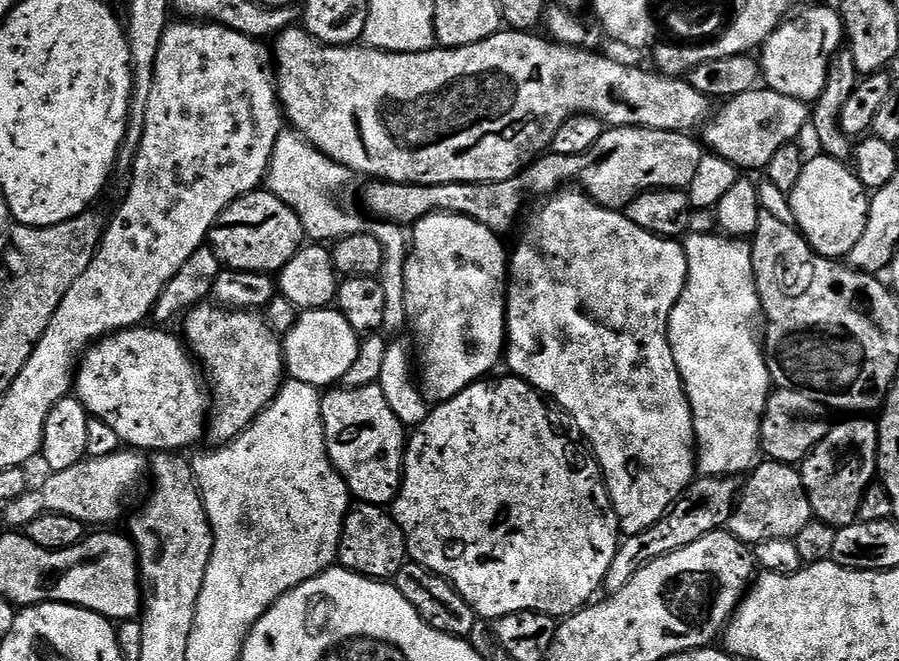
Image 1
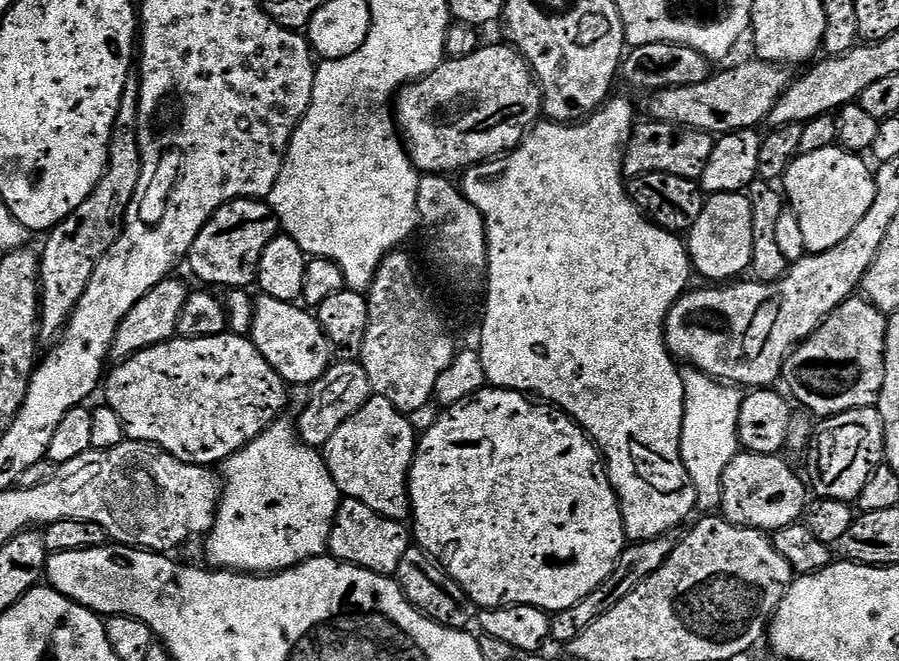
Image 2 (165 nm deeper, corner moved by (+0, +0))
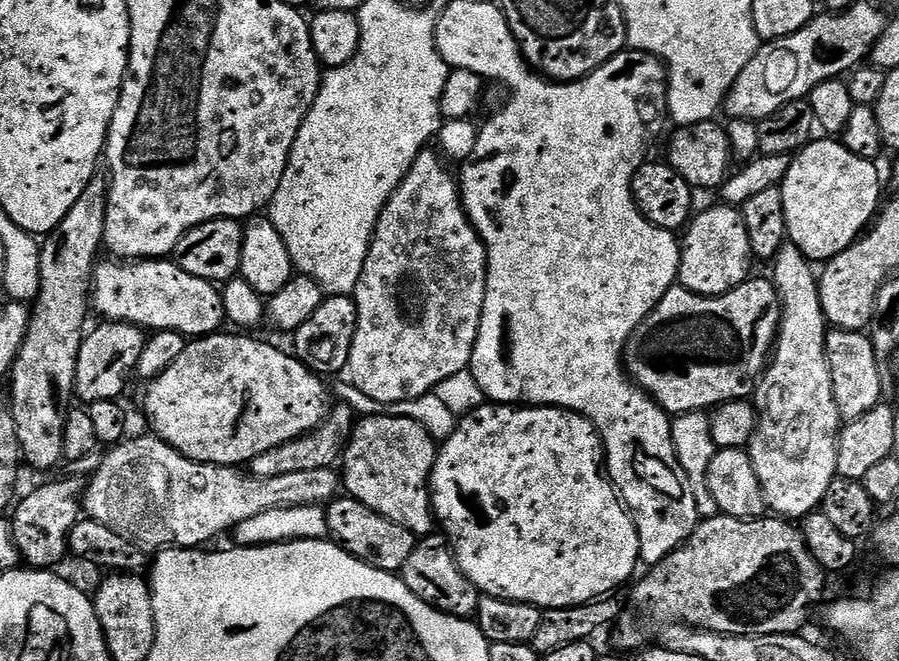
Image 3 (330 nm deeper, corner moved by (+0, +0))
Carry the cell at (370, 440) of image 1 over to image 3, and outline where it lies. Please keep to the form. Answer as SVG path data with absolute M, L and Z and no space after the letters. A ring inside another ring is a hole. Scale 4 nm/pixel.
M387 414L363 417L353 427L342 457L343 491L351 499L370 506L370 510L390 518L390 522L406 526L417 538L433 535L438 521L432 510L430 485L437 451L437 441L410 418Z

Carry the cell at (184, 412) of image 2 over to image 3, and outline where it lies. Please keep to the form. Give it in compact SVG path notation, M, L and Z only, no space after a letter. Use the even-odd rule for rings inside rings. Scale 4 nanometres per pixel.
M213 334L193 339L185 343L182 354L170 362L162 374L158 374L147 385L148 393L144 396L144 412L148 415L148 424L157 440L165 440L175 452L180 452L188 460L195 460L198 464L222 464L225 466L244 466L258 454L266 454L278 446L282 446L291 440L297 440L299 436L304 436L308 432L314 431L324 420L330 411L328 404L328 392L324 389L325 381L311 372L301 360L296 359L291 351L283 352L280 348L275 348L272 344L263 344L260 340L251 340L251 335L236 334L240 336L224 336L225 334Z

